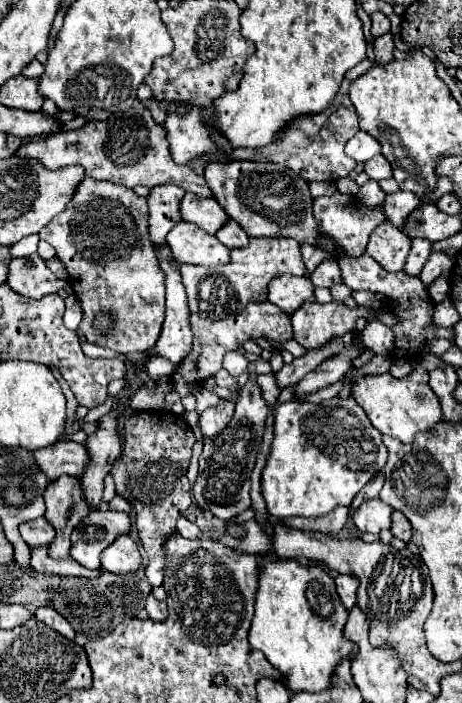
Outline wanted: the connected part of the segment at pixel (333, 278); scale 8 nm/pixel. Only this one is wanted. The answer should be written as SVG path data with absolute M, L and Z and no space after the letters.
M325 259L317 265L317 269L311 273L311 281L315 287L331 287L341 281L341 271L337 265L337 259Z

